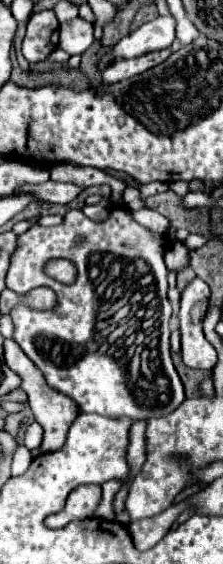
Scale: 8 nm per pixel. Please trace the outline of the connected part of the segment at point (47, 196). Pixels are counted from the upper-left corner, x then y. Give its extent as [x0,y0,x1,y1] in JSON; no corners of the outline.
[16,181,82,203]

